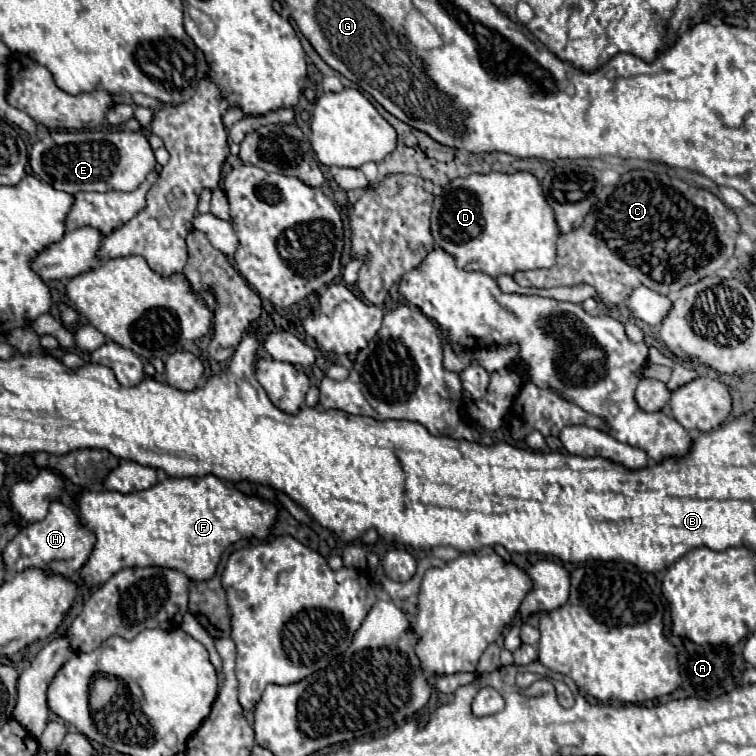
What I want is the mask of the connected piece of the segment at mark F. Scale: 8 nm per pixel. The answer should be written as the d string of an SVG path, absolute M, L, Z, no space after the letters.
M205 475L205 477L183 477L183 479L173 479L173 477L167 477L159 483L155 483L153 487L145 489L145 491L135 491L135 493L117 493L117 491L79 491L77 497L75 497L75 503L77 503L77 517L79 517L79 523L83 527L87 527L89 531L95 533L97 541L93 545L93 551L87 559L87 563L81 567L81 581L85 587L97 587L97 585L103 585L111 575L115 575L117 571L125 569L125 567L149 567L149 565L155 565L155 567L169 567L169 569L177 569L177 571L183 571L189 579L193 581L207 581L209 577L215 575L217 571L217 563L223 555L223 551L237 543L239 539L251 539L251 537L257 537L257 539L263 539L269 535L269 529L273 527L275 519L277 519L277 507L271 505L269 501L263 501L259 497L247 497L243 495L239 489L235 487L227 487L227 483L223 483L219 477L215 475Z

